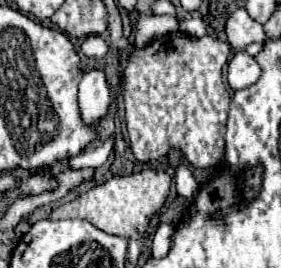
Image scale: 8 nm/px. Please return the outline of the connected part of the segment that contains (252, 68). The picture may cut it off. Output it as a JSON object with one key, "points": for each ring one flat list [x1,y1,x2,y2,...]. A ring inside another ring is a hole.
{"points":[[237,50,233,58,229,60,229,72,227,82,233,90,243,90,245,86,251,86,259,80,261,68,253,56,249,56,245,50]]}

